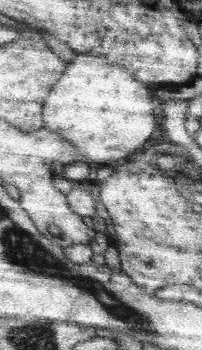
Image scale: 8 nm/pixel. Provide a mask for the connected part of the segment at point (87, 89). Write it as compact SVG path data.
M80 55L70 61L66 73L58 81L58 87L54 87L54 91L46 99L46 127L62 133L64 139L68 139L88 157L88 161L108 163L126 159L132 151L136 153L136 149L142 147L146 141L152 141L152 133L162 127L156 111L158 103L146 83L134 79L124 67L106 63L104 57Z

